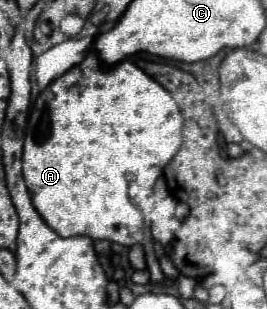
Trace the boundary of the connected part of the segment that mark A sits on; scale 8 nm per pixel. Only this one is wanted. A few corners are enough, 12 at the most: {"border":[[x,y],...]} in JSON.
{"border":[[94,53],[34,103],[22,173],[60,237],[142,245],[176,101]]}

